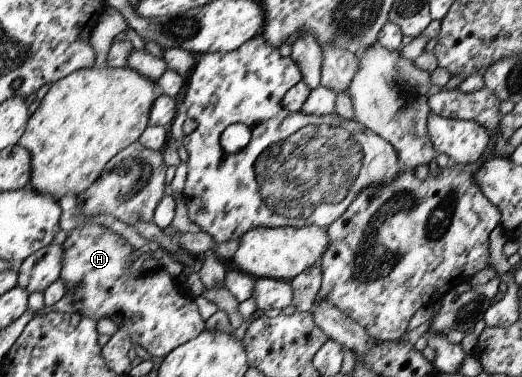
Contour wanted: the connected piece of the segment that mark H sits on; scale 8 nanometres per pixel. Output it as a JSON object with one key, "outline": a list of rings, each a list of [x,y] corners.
{"outline":[[[92,221],[70,230],[61,246],[65,252],[63,252],[63,266],[59,280],[65,285],[65,294],[72,302],[76,313],[93,318],[95,322],[101,318],[109,318],[119,326],[119,329],[127,328],[131,334],[132,346],[145,348],[154,360],[165,358],[171,350],[193,340],[205,329],[205,321],[201,318],[195,299],[187,293],[186,284],[183,284],[179,277],[171,276],[159,266],[154,270],[141,269],[137,271],[139,273],[130,273],[132,256],[137,249],[120,234]]]}

